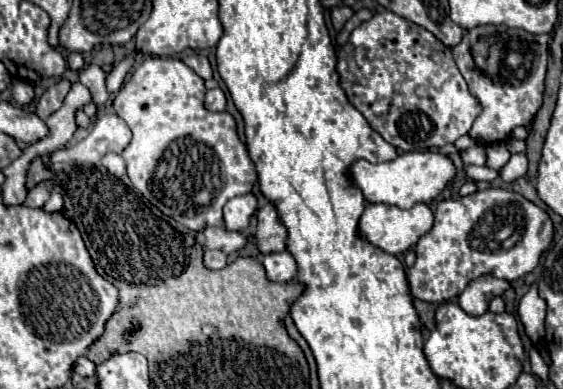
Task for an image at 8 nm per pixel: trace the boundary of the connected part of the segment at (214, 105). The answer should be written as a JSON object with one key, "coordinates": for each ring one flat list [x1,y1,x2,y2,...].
{"coordinates":[[222,89,206,91,206,107,210,111,224,111,226,109,226,95]]}

